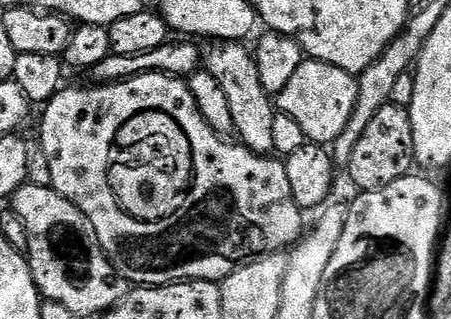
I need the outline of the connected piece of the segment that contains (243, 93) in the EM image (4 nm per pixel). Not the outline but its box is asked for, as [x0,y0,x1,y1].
[205,42,277,156]

